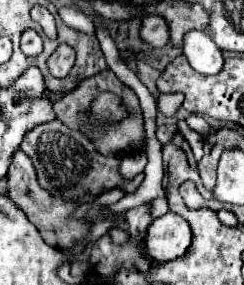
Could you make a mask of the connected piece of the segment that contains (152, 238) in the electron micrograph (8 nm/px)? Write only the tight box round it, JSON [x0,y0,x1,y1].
[144,211,192,263]

